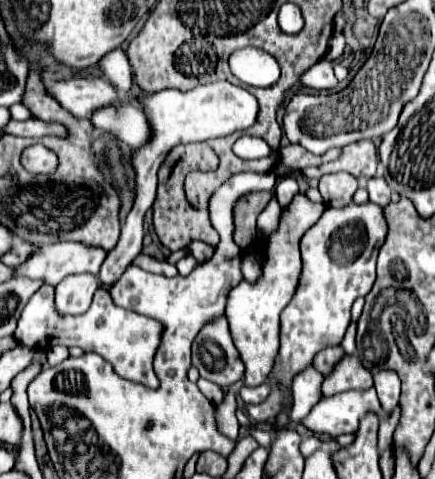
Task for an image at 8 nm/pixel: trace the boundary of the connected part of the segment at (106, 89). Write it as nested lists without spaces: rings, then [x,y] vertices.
[[[105,78],[59,80],[47,86],[47,92],[75,118],[89,118],[93,110],[117,100],[117,88]]]

